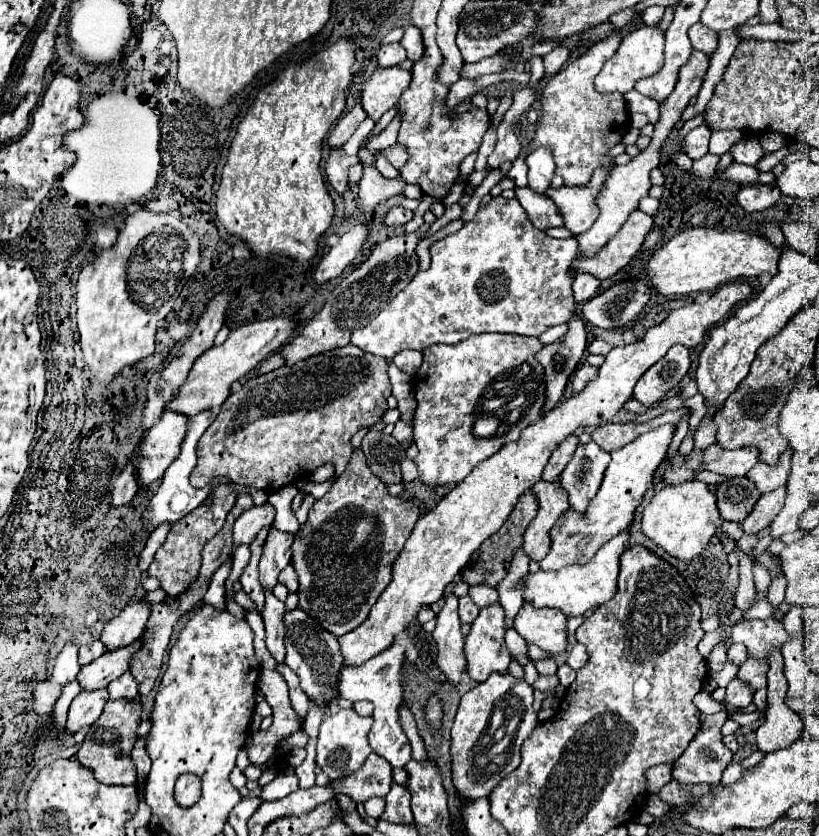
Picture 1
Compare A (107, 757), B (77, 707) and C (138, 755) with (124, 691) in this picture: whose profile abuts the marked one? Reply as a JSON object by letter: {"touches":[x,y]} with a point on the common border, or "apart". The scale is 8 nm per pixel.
{"A":{"touches":[121,698]},"B":{"touches":[108,693]},"C":"apart"}

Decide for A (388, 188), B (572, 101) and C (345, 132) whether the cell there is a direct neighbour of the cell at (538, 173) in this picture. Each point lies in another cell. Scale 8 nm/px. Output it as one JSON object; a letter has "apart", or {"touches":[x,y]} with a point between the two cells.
{"A":"apart","B":{"touches":[550,154]},"C":"apart"}

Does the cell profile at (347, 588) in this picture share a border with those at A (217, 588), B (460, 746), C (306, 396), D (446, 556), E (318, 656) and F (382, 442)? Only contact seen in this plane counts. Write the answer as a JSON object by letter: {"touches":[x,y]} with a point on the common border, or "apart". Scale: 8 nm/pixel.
{"A":"apart","B":"apart","C":{"touches":[346,465]},"D":{"touches":[388,583]},"E":{"touches":[318,623]},"F":{"touches":[370,468]}}

